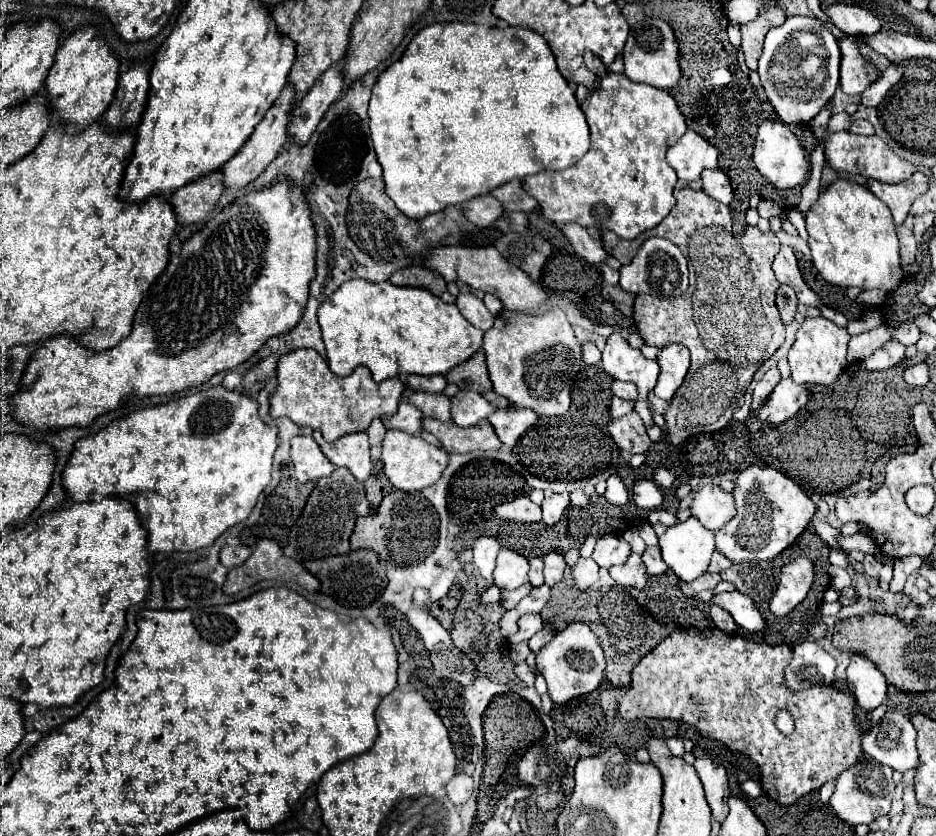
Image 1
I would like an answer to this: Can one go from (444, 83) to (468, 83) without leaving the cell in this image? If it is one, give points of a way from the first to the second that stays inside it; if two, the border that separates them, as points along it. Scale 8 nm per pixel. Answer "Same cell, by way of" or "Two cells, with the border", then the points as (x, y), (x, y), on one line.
Same cell, by way of (457, 74)

